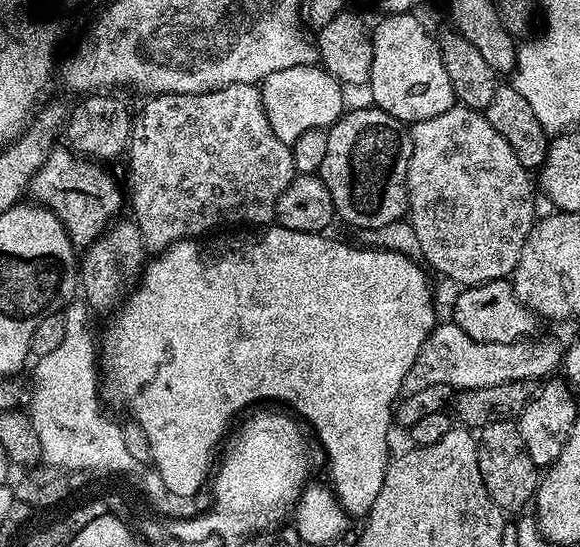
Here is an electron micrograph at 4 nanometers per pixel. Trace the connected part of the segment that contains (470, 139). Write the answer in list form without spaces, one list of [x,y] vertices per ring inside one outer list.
[[[462,104],[451,106],[441,116],[412,123],[410,131],[414,146],[407,177],[407,214],[424,258],[463,288],[510,277],[537,220],[532,175],[517,160],[505,138],[489,124],[486,115]]]

